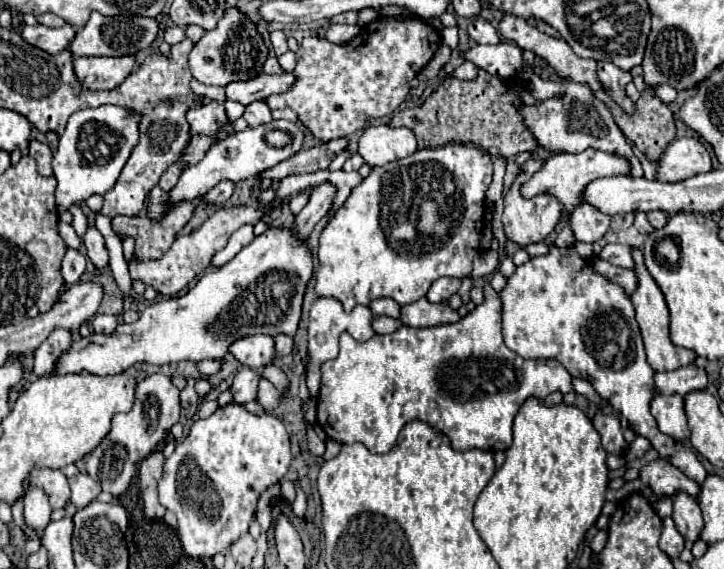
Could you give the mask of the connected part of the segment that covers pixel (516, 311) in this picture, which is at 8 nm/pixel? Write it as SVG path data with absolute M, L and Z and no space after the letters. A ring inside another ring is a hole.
M552 243L546 255L530 257L524 265L516 267L498 295L502 301L504 341L514 353L524 359L556 359L572 377L590 381L598 395L628 421L636 435L652 441L660 457L670 459L686 477L700 485L704 483L708 473L698 457L682 443L666 437L650 413L654 369L646 363L632 301L616 281L596 273L592 263L582 259L574 247L556 247ZM608 341L614 341L614 347L604 353Z

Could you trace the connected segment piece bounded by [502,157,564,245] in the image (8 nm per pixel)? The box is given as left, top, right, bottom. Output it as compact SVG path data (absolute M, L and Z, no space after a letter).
M528 159L520 169L518 169L518 175L510 187L510 191L504 195L504 213L502 213L502 223L504 223L504 233L510 241L518 243L518 245L526 245L526 243L540 243L544 241L554 229L556 225L560 223L560 217L562 217L562 205L556 197L550 197L548 193L542 193L538 197L532 197L532 199L526 199L520 195L520 187L522 187L522 181L528 181L540 167L542 167L542 161L544 159Z

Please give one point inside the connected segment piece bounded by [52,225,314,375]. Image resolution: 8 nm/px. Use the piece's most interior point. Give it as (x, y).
(260, 292)

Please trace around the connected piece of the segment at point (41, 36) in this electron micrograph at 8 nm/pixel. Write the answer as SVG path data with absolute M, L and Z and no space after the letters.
M66 23L62 27L46 27L46 25L28 27L26 25L24 31L22 31L22 37L30 45L40 47L40 49L44 49L50 55L56 55L56 53L64 51L70 45L74 35L76 35L76 31L74 31L74 27L70 23Z

